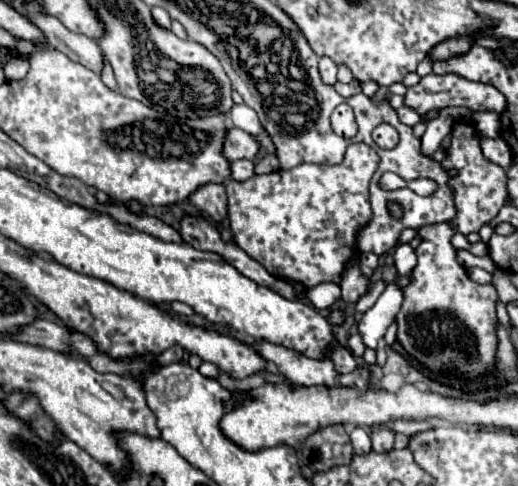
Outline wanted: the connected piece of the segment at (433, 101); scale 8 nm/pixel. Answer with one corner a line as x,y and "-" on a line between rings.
428,74
424,76
416,86
408,88
406,94
406,106
416,108
418,112
430,112
430,110
438,110
438,108
446,108
446,106
466,106
470,110
490,110
490,112
502,112
502,92
498,88
494,88
492,84
482,84
482,82
472,82
466,80
458,74

